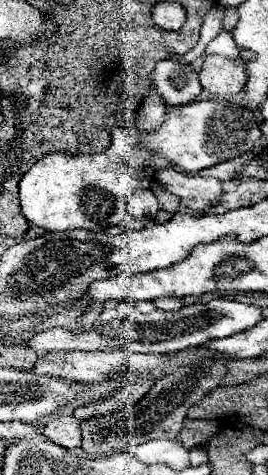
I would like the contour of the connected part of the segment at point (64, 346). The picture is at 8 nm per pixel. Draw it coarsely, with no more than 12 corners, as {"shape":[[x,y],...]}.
{"shape":[[61,327],[37,333],[27,345],[39,357],[79,349],[77,333]]}

